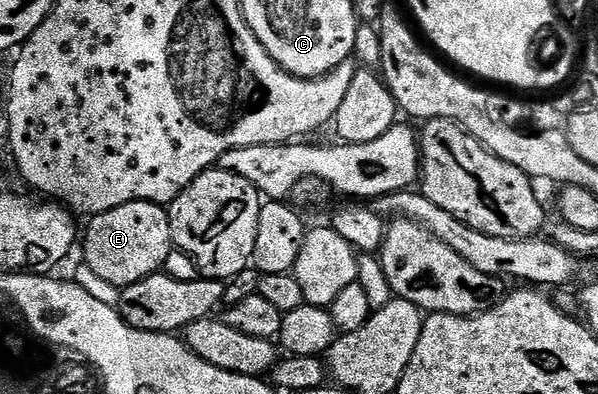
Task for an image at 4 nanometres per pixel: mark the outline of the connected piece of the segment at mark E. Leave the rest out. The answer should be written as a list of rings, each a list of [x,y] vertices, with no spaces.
[[[151,201],[124,203],[112,211],[89,218],[87,225],[90,226],[84,229],[84,241],[86,237],[85,264],[92,271],[96,271],[96,275],[100,275],[100,279],[119,287],[125,287],[152,276],[165,266],[172,242],[170,240],[170,214],[163,206],[153,205]]]

